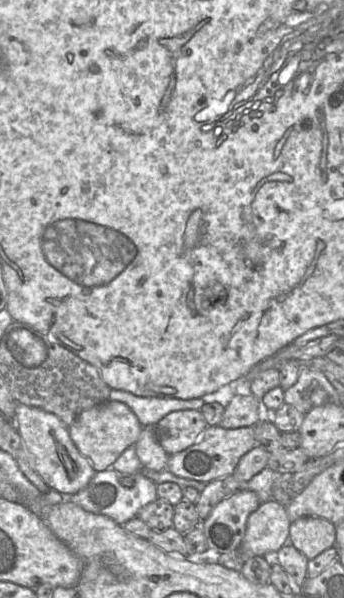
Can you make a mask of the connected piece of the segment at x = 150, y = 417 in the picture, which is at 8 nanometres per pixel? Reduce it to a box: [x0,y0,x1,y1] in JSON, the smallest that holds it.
[109,389,202,427]

